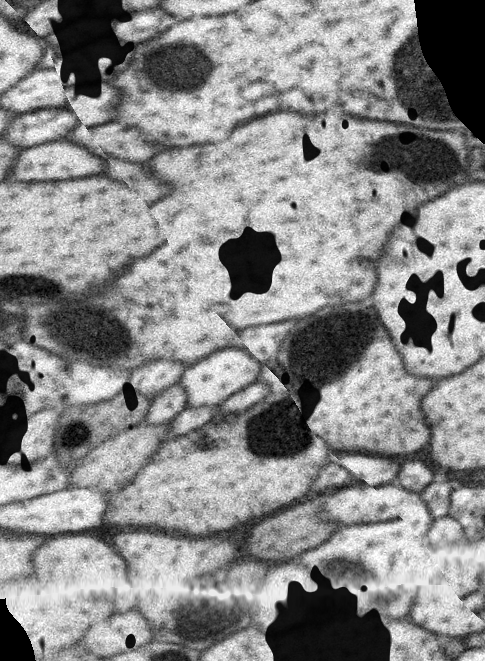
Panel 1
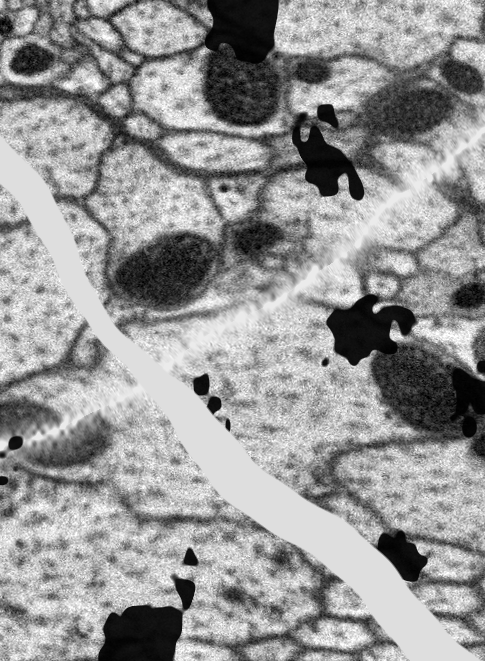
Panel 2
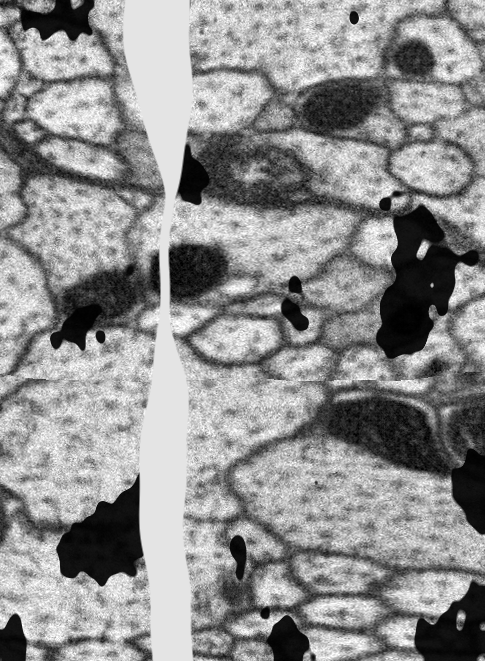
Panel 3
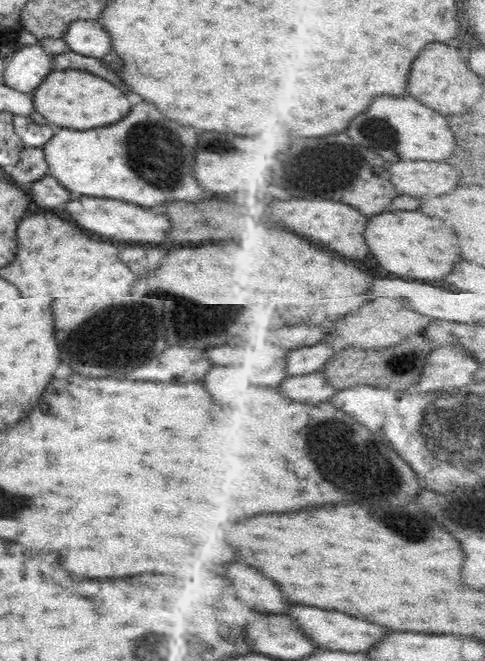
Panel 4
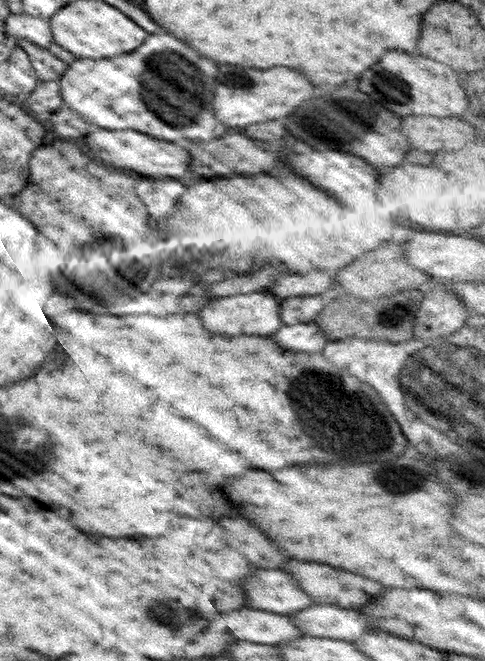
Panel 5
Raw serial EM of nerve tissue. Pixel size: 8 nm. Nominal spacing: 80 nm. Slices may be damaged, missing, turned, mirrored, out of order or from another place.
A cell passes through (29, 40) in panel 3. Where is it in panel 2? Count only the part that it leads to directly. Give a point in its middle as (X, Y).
(153, 27)

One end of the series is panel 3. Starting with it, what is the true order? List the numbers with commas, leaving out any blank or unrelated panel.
3, 1, 4, 5, 2

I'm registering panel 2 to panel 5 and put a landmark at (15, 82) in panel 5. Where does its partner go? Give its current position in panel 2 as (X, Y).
(78, 84)

